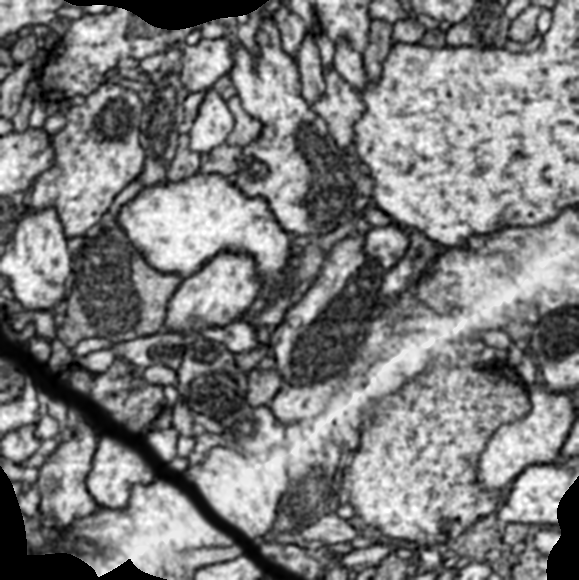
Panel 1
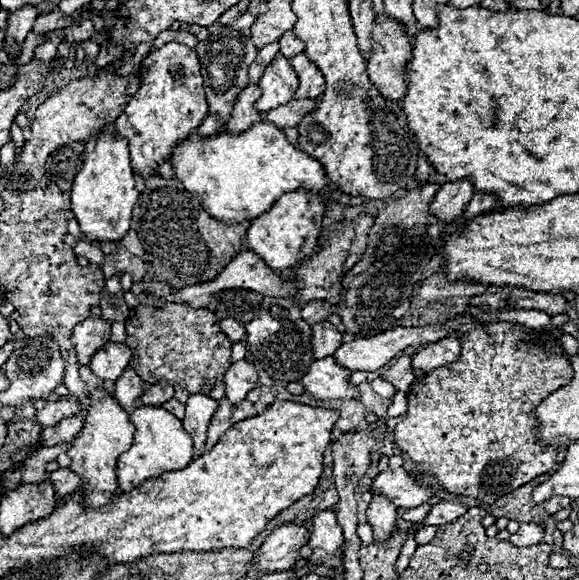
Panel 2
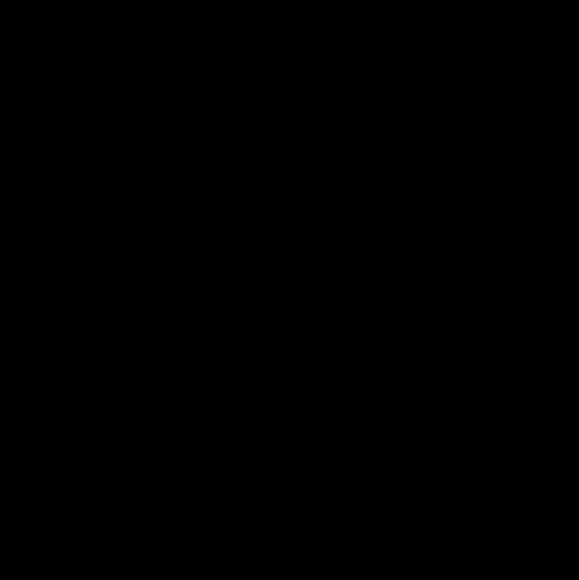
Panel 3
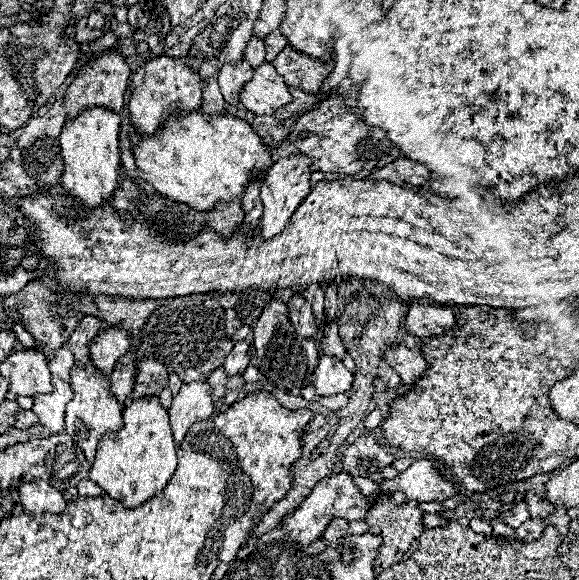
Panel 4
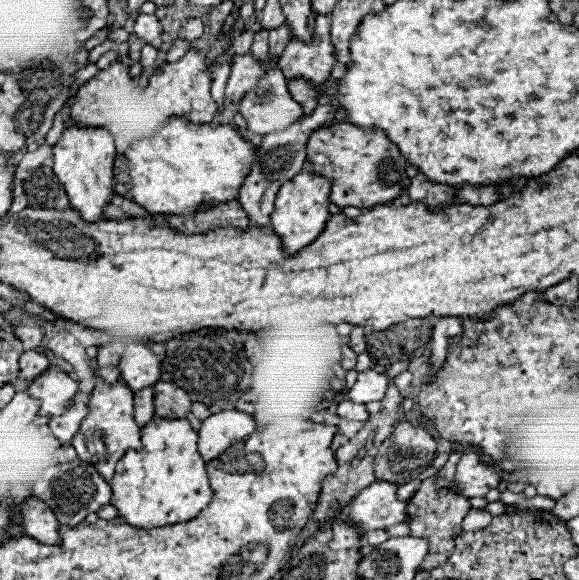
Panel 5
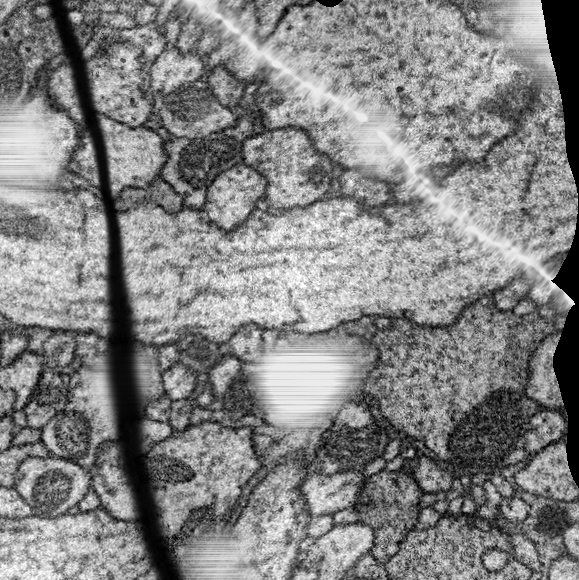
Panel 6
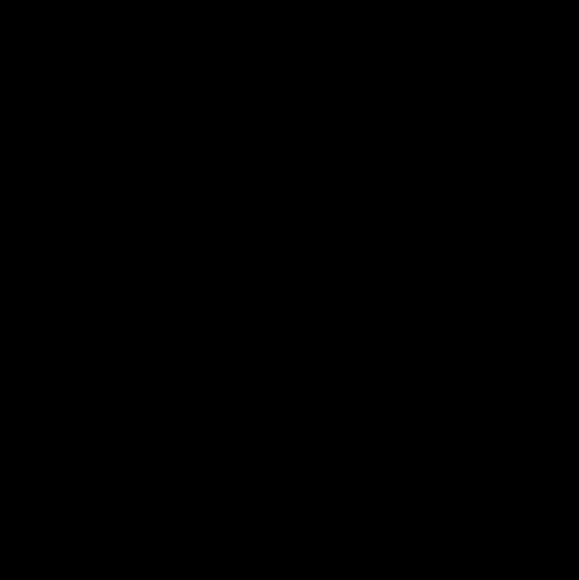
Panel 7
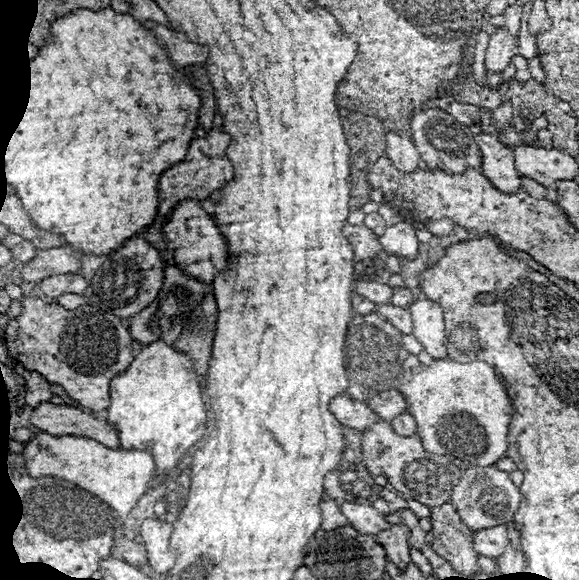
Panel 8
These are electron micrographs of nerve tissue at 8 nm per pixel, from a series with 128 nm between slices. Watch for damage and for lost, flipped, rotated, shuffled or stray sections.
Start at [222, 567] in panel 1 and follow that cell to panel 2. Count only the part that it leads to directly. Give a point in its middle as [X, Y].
[280, 551]

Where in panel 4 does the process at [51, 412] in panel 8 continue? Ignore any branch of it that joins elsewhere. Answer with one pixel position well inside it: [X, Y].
[102, 83]

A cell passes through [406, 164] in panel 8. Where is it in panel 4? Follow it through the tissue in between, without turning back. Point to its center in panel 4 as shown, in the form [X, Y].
[332, 376]

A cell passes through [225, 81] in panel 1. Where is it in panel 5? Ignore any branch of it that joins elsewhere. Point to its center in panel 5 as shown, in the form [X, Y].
[280, 37]

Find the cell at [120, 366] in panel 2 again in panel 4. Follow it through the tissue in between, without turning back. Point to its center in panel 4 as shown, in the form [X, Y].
[106, 349]

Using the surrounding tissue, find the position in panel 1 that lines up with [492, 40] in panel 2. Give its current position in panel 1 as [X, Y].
[436, 73]

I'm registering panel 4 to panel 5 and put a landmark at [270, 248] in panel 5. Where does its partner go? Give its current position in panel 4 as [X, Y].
[261, 224]

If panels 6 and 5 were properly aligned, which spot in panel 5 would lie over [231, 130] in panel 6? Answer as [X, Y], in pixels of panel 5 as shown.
[304, 128]

